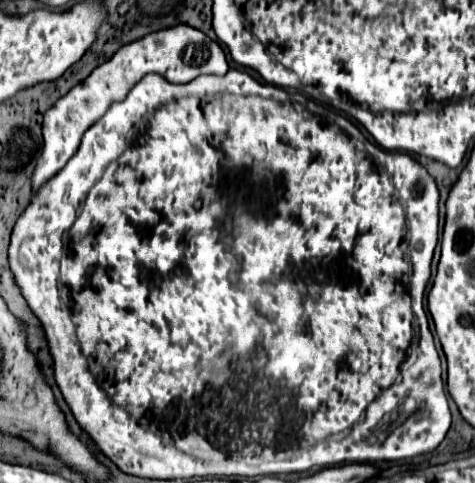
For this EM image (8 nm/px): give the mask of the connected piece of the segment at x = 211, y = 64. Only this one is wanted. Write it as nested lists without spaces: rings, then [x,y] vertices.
[[[186,24],[168,28],[168,30],[158,30],[156,34],[146,34],[142,40],[122,46],[108,62],[104,62],[96,70],[92,70],[92,74],[84,82],[74,86],[66,96],[62,96],[44,114],[44,124],[42,124],[44,152],[36,164],[36,170],[32,176],[32,188],[36,190],[46,180],[50,180],[58,170],[62,170],[64,164],[78,150],[84,132],[94,122],[98,122],[98,118],[102,118],[114,102],[124,100],[128,96],[130,88],[134,84],[138,84],[150,72],[158,72],[166,80],[182,84],[182,82],[190,82],[202,74],[222,76],[228,72],[228,62],[226,62],[226,54],[218,42],[214,42],[204,32],[190,28]]]

